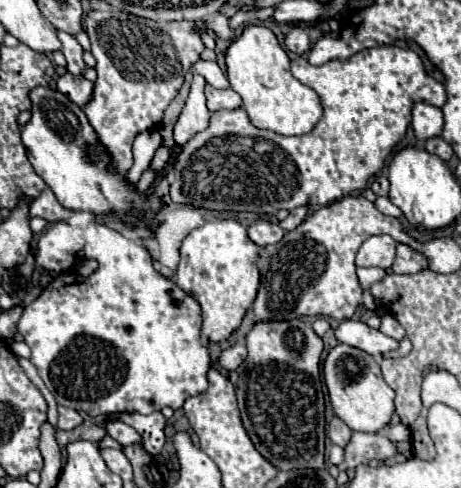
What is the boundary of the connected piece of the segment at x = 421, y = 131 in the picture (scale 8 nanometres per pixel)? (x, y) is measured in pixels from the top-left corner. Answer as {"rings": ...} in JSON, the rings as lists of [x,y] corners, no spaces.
{"rings":[[[417,101],[413,105],[413,129],[415,129],[415,135],[419,141],[423,139],[429,139],[429,137],[435,137],[435,135],[441,135],[443,131],[443,111],[435,105],[429,105],[425,101]]]}

